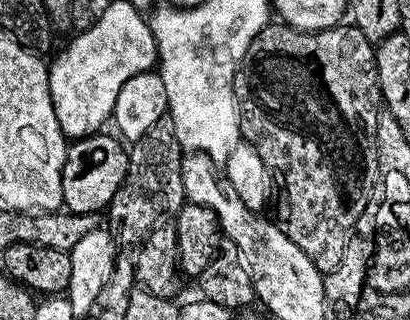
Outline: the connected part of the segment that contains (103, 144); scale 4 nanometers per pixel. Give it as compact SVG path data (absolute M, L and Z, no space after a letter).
M104 134L88 135L85 139L75 140L69 146L62 169L63 206L69 212L84 215L103 212L126 177L128 153L125 144L115 134Z

